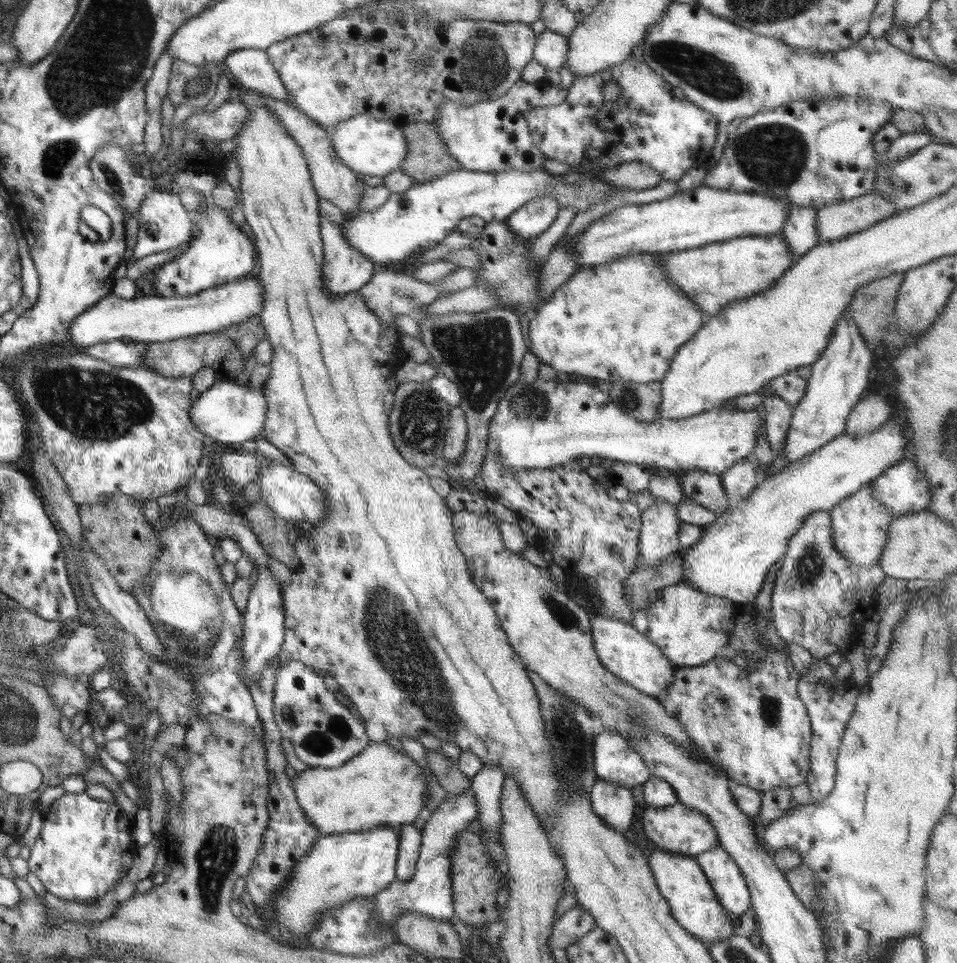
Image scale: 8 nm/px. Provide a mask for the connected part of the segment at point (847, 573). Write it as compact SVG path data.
M825 510L808 515L790 537L778 573L771 594L776 634L788 645L794 642L806 648L814 659L836 652L846 656L850 646L858 642L864 623L874 616L875 590L887 575L879 563L872 567L858 565L834 547L831 514Z

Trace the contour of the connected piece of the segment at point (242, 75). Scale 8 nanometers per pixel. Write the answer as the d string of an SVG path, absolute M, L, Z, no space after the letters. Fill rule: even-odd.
M240 48L226 56L227 73L244 87L260 92L282 103L290 103L288 89L278 71L267 58L267 51L258 48Z

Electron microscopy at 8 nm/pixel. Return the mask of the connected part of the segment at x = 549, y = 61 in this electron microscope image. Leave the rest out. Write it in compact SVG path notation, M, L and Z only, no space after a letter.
M546 29L537 35L533 59L546 69L559 70L566 62L568 49L568 37Z

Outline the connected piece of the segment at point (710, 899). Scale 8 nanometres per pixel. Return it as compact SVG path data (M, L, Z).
M655 849L647 860L656 880L660 894L666 899L672 917L677 924L692 933L704 944L716 943L735 934L731 919L724 911L724 906L716 898L716 894L702 872L694 856L680 855Z

